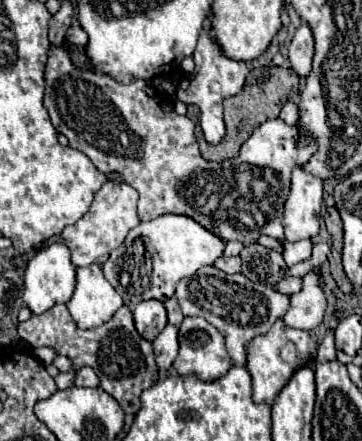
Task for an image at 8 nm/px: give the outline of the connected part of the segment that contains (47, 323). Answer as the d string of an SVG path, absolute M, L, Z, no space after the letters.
M56 304L50 310L46 310L44 314L32 316L30 320L20 322L18 336L32 348L50 346L50 348L54 348L54 352L58 356L70 358L72 370L56 376L58 390L70 388L76 374L84 366L90 366L90 368L94 368L96 376L100 378L100 388L104 392L108 392L110 396L114 396L126 414L138 414L138 410L142 408L140 394L158 382L158 366L154 360L152 342L148 342L146 338L142 338L136 332L132 312L126 304L108 322L104 322L102 326L92 328L92 330L80 330L74 324L74 320L70 318L66 304Z

